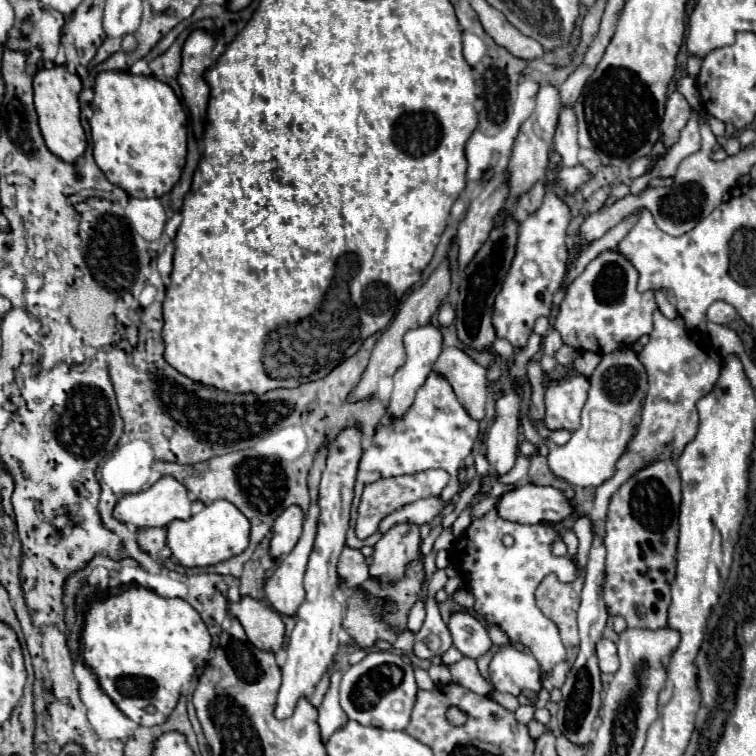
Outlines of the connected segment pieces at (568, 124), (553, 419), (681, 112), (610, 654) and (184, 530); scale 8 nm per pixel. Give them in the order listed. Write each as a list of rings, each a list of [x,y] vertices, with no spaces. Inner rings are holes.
[[[564,108],[560,112],[558,128],[554,134],[554,148],[562,158],[562,166],[578,164],[578,142],[576,142],[576,116],[572,108]]]
[[[584,376],[552,382],[546,388],[546,426],[574,432],[580,426],[580,412],[586,402],[588,384]]]
[[[680,92],[670,94],[666,102],[666,114],[660,124],[666,146],[672,146],[678,140],[678,134],[688,122],[688,116],[690,116],[690,104],[686,102],[686,98]]]
[[[602,638],[596,644],[596,654],[600,660],[600,670],[606,674],[614,674],[618,670],[618,654],[616,654],[616,644],[610,642],[608,638]]]
[[[216,500],[208,506],[204,506],[202,512],[194,514],[188,520],[174,520],[168,526],[168,540],[172,554],[180,560],[182,566],[188,568],[204,568],[218,564],[222,560],[228,560],[240,552],[246,550],[250,538],[250,522],[240,514],[236,506],[228,500]]]

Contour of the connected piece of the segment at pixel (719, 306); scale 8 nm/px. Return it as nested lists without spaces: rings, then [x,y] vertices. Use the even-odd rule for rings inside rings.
[[[714,302],[714,304],[708,308],[708,320],[712,320],[714,324],[728,326],[728,324],[732,324],[736,318],[738,318],[736,308],[730,306],[730,304],[726,304],[726,302]]]

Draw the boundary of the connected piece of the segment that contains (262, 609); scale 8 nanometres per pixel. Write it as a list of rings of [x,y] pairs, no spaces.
[[[242,596],[240,602],[230,604],[232,614],[240,620],[248,640],[264,652],[276,654],[284,644],[284,622],[264,602]]]

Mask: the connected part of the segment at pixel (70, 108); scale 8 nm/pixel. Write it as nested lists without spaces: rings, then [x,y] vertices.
[[[66,66],[44,68],[34,76],[34,104],[44,142],[48,150],[52,150],[52,154],[56,154],[64,162],[76,162],[84,156],[84,150],[88,146],[84,128],[80,124],[80,90],[82,82],[78,74],[70,74]]]

